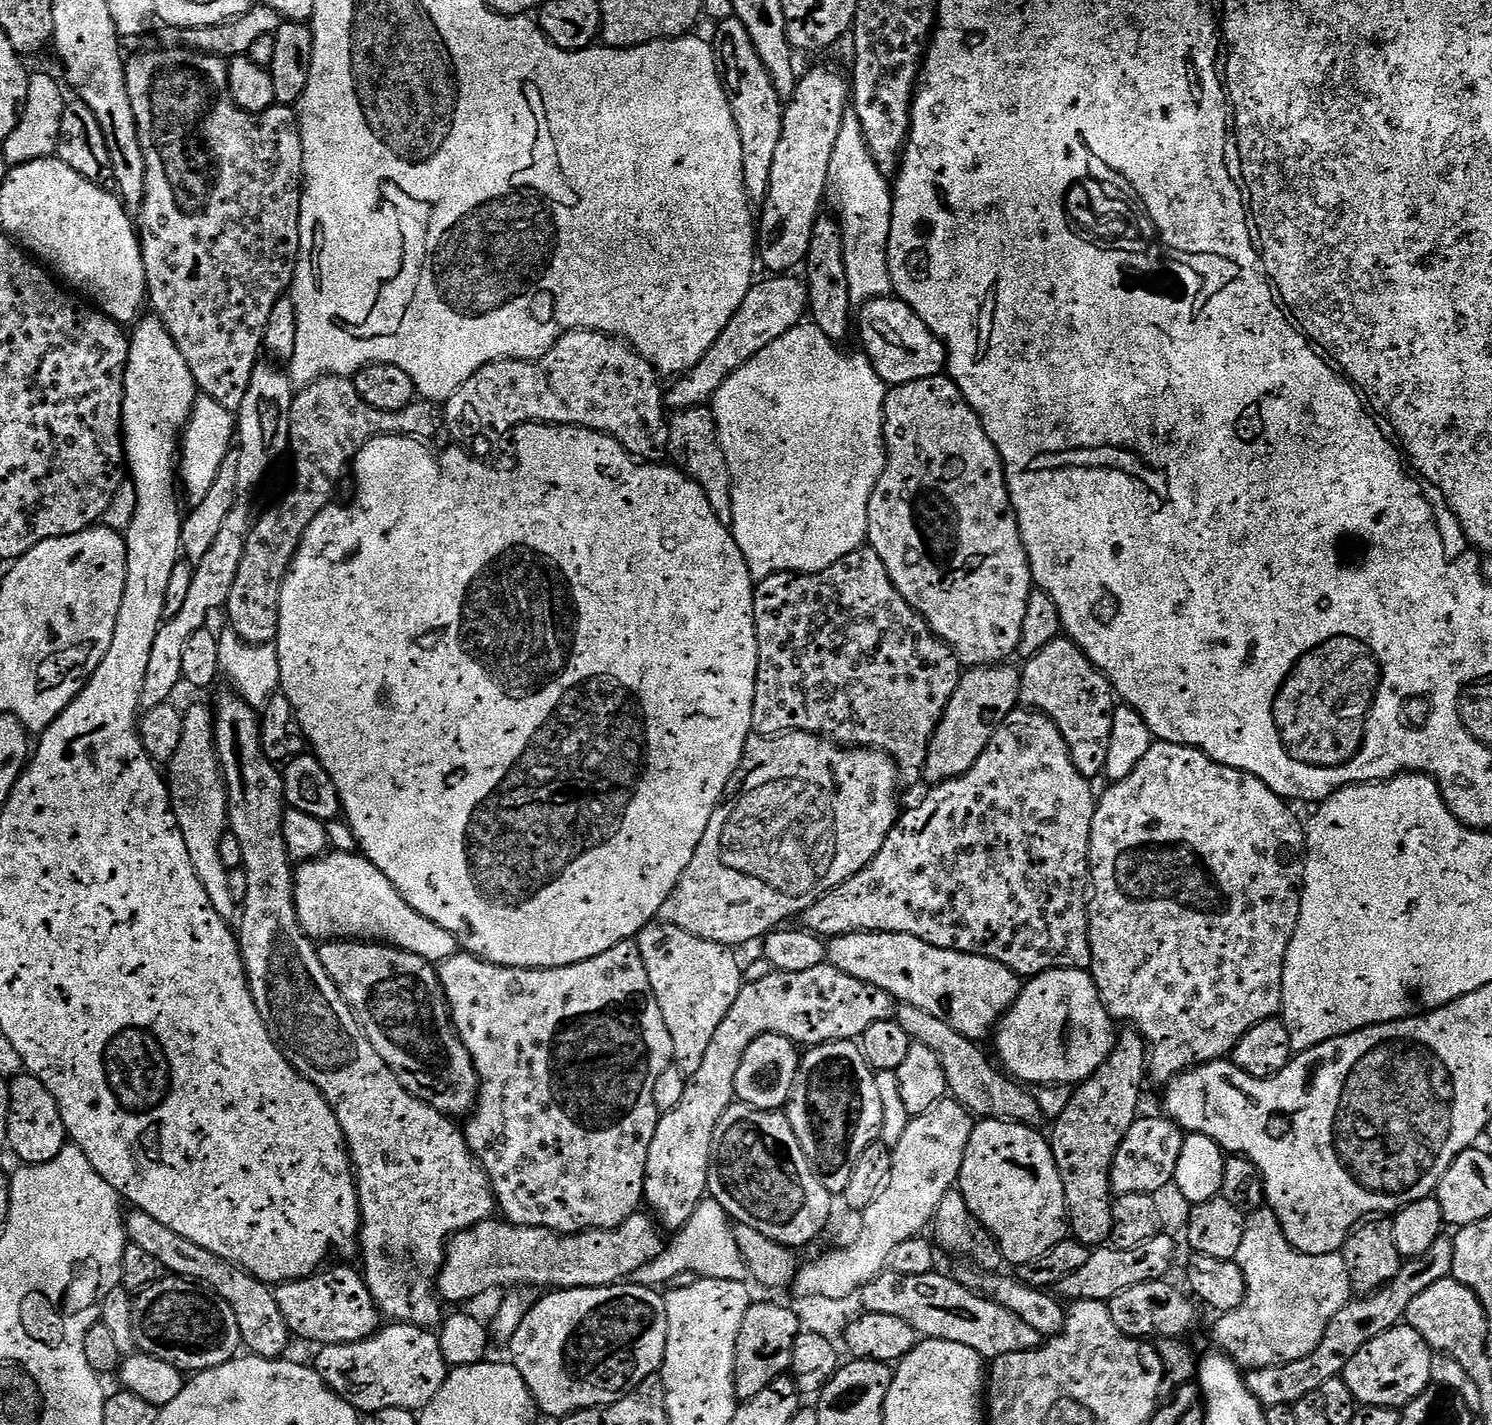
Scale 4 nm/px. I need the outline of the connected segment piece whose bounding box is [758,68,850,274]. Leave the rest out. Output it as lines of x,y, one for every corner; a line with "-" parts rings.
812,68
796,82
796,92
787,101
782,122
782,138
778,138
778,150
774,153
774,167
770,172
768,194
762,201
764,213
758,216
758,260
772,274
788,274
805,263
810,250
810,238
814,234
816,219
822,214
824,191
830,188
830,158
834,154
834,142
838,142
838,130
850,112
850,80
832,68

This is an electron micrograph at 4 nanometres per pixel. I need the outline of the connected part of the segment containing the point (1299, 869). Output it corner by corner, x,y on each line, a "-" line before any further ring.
1153,742
1150,750
1146,750
1146,758
1138,762
1134,768
1134,774
1130,778
1117,780
1101,795
1096,802
1096,813
1090,826
1090,850
1088,851
1088,866
1090,869
1090,903
1088,905
1088,933
1090,934
1090,954
1092,955
1092,967
1090,969
1092,980
1100,991
1100,1001
1106,1006
1106,1010
1112,1015
1113,1021
1123,1022
1125,1025
1136,1028
1144,1039
1148,1041
1148,1072
1161,1086
1172,1083
1176,1077
1200,1064
1209,1064
1215,1060
1231,1057
1233,1050
1242,1042
1242,1038
1258,1022
1273,1019
1282,1008
1282,974
1284,973
1284,959
1286,950
1290,946
1290,938
1294,938
1294,930
1298,926
1298,914
1302,902
1302,890
1304,889
1304,853
1306,851
1306,828
1300,820
1291,812
1289,801
1283,796
1274,794
1266,782
1254,778
1254,774
1246,774
1242,770
1234,770
1230,766
1222,766
1214,762
1198,748
1187,748
1184,744
1165,744

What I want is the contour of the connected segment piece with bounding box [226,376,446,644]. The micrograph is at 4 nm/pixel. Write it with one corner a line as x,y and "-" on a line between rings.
322,376
319,380
315,380
312,384
303,385
292,397
292,425
290,426
290,456
296,459
296,485
292,488
292,493
281,502
280,508
276,508
273,512
268,512
264,517
257,519
251,525
248,533
248,540
244,543
244,553
242,554
242,562
238,565
238,575
234,578
234,586
230,586
230,598
226,605
226,613
228,612
228,620
230,623
231,631
239,634
244,639
245,644
270,644
273,643
278,634
278,610
280,609
280,595
282,594
282,586
284,579
288,573
289,568
292,567
292,560
296,557
296,551
300,549
304,535
314,518
318,518
318,514
322,509
328,507
333,503
336,492
336,487
344,480
344,475
349,475
350,469
353,467
356,455
362,450
362,446
366,446
366,442
370,442
375,436
414,436
418,440
425,442
432,442
432,439
439,434
440,431
445,431
446,425
444,423
444,413
439,403
423,398
417,399
410,406
406,406
397,412
387,412
386,410
376,410
374,406
370,406
358,394
355,383
346,376

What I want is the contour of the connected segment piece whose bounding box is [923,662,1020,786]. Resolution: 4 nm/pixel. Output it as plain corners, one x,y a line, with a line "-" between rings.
1011,663
991,664
985,668
970,668
961,675
958,686
946,706
944,716
938,722
934,730
934,738
930,742
930,750
926,758
923,779
929,780
929,785
945,784
948,780
957,780
962,774
966,774
978,758
990,746
990,738
1006,722
1006,718
1012,712
1017,711
1020,704
1020,668

